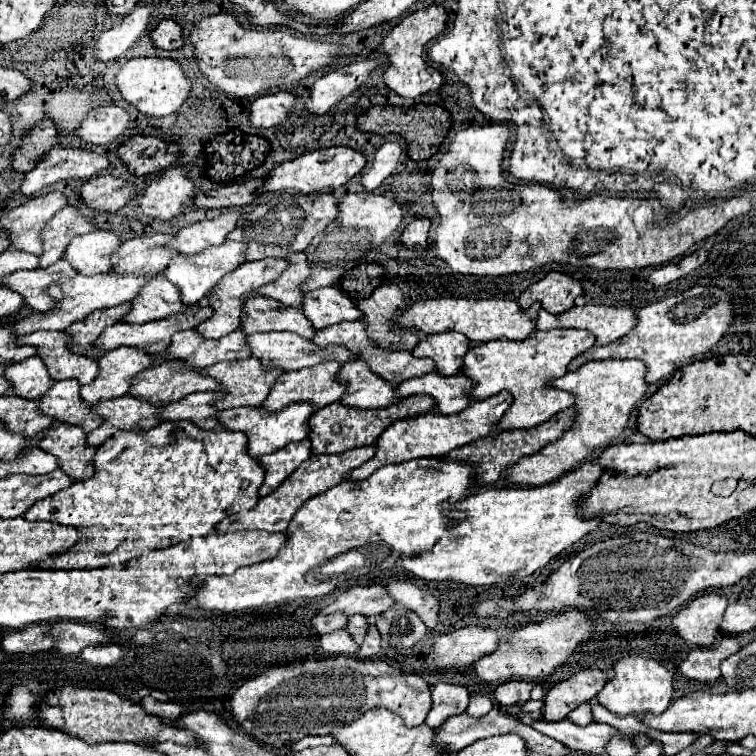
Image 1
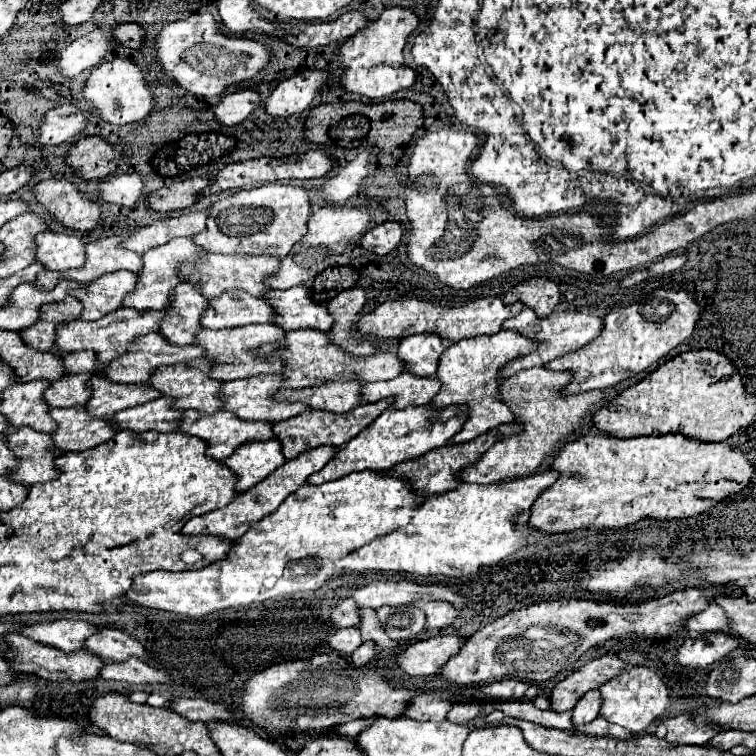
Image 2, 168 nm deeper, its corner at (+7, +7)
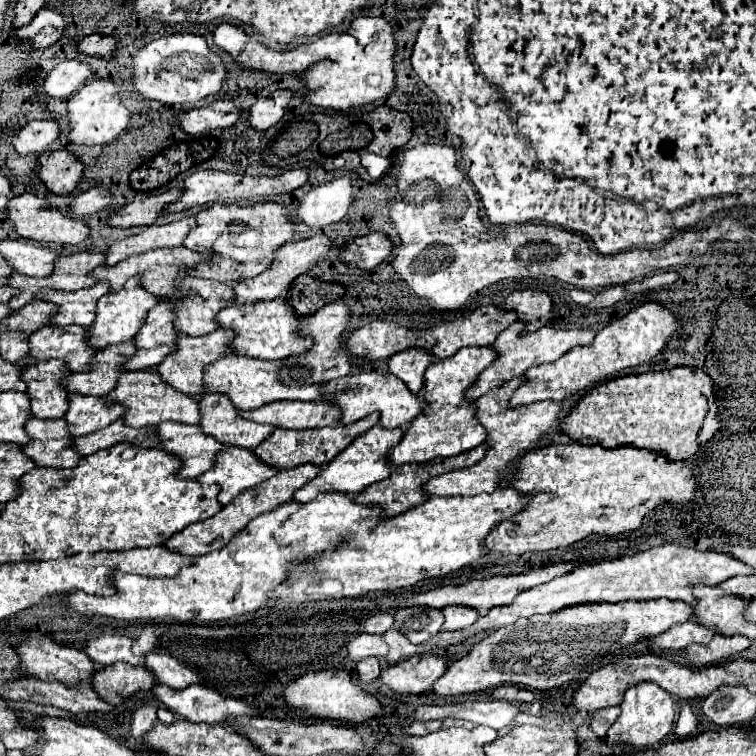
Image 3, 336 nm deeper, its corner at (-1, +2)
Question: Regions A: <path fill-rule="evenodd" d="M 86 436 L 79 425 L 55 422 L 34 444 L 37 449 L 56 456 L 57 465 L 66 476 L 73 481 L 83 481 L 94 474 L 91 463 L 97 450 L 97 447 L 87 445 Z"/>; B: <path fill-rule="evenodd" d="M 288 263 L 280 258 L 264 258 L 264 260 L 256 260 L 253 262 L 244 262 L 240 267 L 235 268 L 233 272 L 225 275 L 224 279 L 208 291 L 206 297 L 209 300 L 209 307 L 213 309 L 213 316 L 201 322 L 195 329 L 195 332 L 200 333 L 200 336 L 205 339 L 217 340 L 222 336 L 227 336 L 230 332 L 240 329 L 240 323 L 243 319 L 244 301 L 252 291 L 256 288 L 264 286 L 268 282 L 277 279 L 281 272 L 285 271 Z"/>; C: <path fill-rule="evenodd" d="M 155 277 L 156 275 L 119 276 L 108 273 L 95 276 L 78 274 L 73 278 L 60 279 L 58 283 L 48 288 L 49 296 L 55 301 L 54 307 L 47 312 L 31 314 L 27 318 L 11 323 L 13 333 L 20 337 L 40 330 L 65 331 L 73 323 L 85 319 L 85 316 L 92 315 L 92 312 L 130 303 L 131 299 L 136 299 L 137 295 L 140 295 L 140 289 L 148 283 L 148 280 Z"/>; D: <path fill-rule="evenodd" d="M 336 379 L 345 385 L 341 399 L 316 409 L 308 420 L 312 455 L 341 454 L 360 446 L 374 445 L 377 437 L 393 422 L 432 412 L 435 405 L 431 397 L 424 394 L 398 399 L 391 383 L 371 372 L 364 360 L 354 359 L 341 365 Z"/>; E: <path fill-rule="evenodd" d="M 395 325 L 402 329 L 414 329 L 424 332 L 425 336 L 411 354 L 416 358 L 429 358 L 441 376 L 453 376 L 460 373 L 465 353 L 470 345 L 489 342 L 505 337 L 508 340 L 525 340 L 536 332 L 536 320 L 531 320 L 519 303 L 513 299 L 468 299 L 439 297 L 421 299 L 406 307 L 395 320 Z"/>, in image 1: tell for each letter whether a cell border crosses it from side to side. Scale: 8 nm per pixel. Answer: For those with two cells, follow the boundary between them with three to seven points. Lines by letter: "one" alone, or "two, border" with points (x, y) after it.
A: one
B: one
C: one
D: two, border (397, 398), (389, 405), (378, 408), (353, 408), (338, 401)
E: two, border (429, 335), (447, 330), (459, 331), (471, 343)

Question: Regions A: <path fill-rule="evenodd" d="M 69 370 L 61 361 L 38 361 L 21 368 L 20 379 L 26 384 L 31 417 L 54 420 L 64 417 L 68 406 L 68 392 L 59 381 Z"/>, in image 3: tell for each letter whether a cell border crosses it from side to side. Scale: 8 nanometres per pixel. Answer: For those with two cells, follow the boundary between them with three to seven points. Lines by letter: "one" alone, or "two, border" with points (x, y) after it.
A: one

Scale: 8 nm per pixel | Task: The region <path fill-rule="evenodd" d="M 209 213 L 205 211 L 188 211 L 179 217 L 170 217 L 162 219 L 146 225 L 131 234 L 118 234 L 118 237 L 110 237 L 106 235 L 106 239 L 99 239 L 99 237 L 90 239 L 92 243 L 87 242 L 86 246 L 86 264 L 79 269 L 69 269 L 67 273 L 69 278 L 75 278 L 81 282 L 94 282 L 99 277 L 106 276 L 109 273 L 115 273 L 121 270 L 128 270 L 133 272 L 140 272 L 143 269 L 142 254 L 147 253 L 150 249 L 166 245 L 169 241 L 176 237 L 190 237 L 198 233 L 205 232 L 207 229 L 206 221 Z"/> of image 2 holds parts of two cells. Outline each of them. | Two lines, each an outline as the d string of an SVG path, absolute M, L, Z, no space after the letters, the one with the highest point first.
M188 211L179 217L170 217L146 225L135 232L131 232L129 239L121 246L139 255L147 253L150 249L166 245L176 237L190 237L207 229L206 221L209 213L205 211Z
M118 234L118 237L106 235L106 239L90 239L92 243L87 242L86 246L86 264L79 269L69 269L68 277L81 282L94 282L99 277L121 270L140 272L143 269L142 255L121 246L129 236Z

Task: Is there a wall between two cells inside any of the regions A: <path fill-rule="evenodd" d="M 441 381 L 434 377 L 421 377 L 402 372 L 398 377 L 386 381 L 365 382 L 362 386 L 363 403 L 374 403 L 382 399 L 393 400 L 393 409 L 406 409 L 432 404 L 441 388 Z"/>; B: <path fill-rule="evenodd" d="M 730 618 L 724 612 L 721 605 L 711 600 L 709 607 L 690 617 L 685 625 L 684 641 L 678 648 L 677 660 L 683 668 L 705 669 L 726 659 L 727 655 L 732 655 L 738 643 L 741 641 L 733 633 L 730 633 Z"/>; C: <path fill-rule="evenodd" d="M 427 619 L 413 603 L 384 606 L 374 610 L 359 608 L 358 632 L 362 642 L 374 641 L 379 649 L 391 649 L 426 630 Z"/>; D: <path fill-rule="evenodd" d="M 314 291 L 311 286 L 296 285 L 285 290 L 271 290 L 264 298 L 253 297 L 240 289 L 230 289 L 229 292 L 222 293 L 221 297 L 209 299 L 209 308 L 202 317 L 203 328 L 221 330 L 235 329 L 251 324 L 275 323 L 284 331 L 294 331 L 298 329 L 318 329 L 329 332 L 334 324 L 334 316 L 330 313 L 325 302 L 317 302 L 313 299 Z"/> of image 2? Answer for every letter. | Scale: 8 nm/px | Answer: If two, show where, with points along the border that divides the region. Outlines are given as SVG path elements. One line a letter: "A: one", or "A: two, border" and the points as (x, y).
A: one
B: two, border (729, 633), (711, 631), (686, 635)
C: two, border (376, 610), (375, 614), (379, 625), (391, 639), (399, 643)
D: two, border (264, 298), (277, 315), (274, 318), (274, 322)

